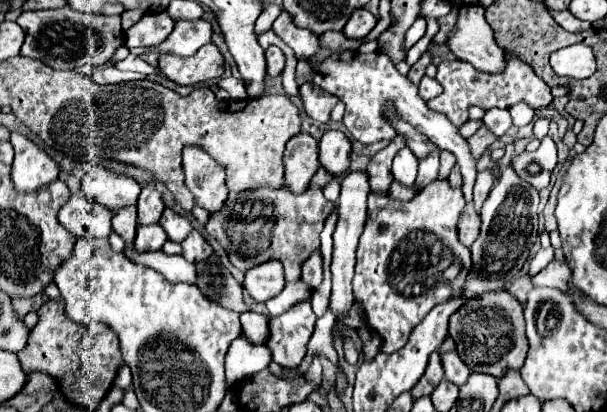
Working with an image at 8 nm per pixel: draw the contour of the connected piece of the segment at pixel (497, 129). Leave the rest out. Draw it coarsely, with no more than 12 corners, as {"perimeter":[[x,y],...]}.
{"perimeter":[[508,109],[486,111],[484,123],[502,137],[512,125]]}

